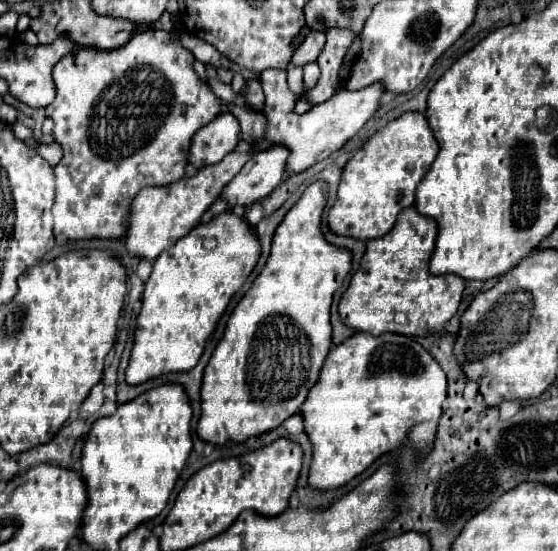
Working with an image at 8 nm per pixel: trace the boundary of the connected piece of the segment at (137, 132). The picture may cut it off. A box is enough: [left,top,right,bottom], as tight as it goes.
[46,30,222,244]

